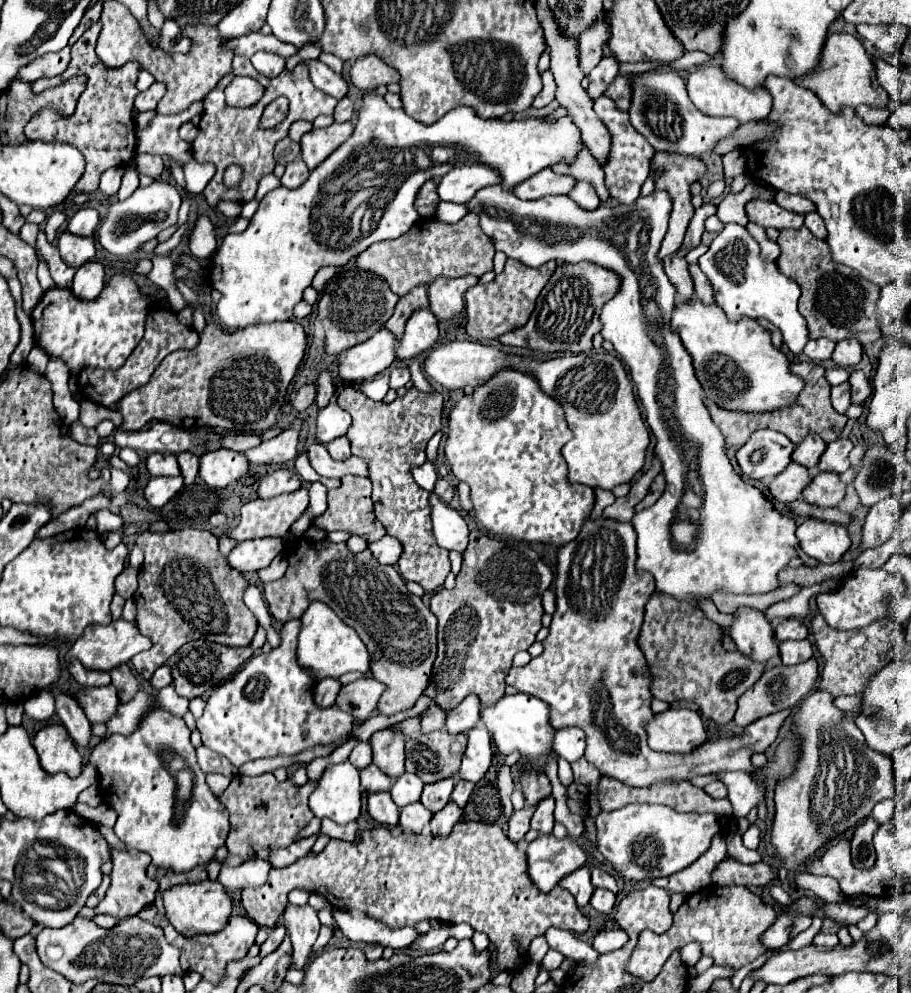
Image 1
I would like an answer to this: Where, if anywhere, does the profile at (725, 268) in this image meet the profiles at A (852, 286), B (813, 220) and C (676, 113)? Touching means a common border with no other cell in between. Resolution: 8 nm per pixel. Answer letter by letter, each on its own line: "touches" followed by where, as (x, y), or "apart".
A: touches (798, 297)
B: apart
C: apart

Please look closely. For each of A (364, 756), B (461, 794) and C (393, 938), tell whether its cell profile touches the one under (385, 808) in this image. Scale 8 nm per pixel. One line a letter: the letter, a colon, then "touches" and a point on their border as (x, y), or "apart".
A: apart
B: apart
C: apart

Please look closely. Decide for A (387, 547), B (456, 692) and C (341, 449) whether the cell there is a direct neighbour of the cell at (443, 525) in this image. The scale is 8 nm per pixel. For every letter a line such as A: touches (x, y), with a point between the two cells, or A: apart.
A: apart
B: touches (467, 544)
C: apart

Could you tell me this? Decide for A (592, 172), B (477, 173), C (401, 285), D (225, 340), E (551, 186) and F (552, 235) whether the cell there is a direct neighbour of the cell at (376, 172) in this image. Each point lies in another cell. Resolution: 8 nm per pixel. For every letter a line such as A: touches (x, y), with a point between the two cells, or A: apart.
A: touches (568, 162)
B: touches (491, 167)
C: touches (386, 240)
D: touches (251, 324)
E: touches (529, 177)
F: touches (504, 187)

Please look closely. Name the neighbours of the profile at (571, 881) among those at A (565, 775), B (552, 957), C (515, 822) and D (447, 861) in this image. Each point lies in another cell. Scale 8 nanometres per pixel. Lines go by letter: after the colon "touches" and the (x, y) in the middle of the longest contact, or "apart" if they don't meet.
A: apart
B: apart
C: apart
D: touches (571, 895)

